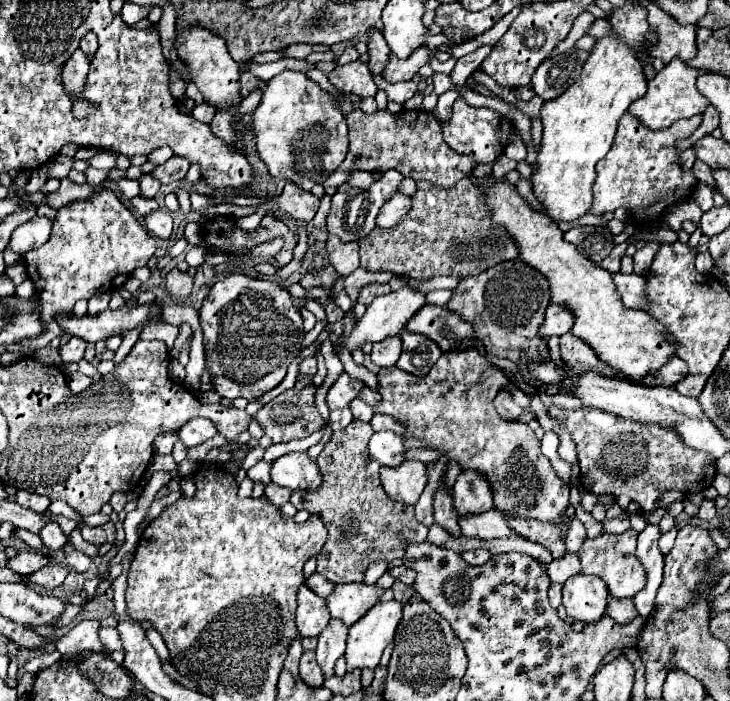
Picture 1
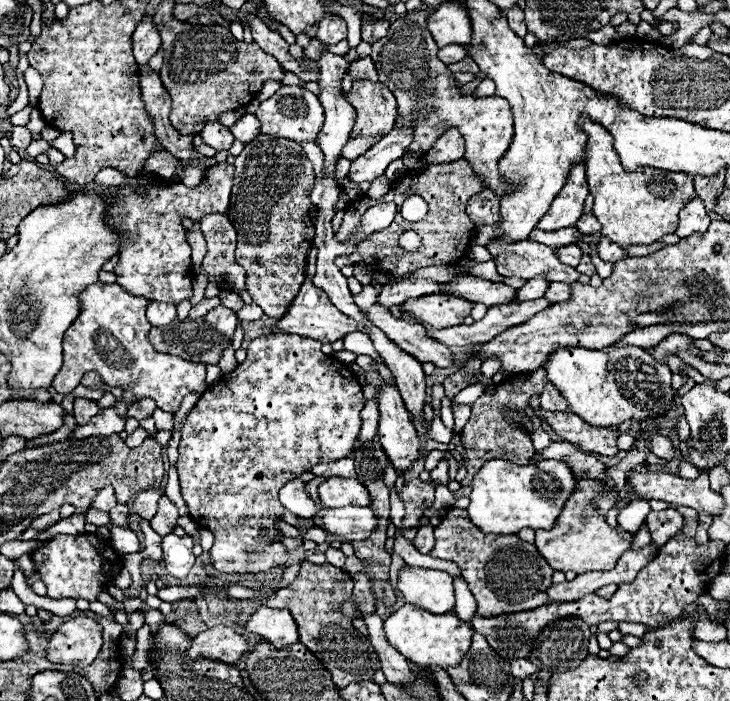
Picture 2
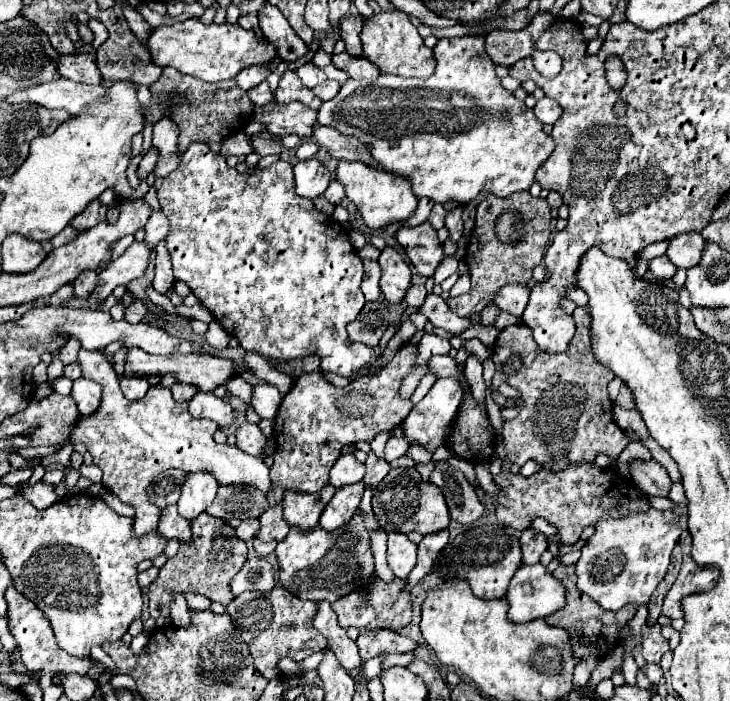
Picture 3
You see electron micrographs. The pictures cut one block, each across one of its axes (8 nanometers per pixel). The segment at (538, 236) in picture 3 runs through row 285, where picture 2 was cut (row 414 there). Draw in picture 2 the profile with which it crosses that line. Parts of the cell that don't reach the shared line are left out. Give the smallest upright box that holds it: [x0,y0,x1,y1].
[462,366,546,472]

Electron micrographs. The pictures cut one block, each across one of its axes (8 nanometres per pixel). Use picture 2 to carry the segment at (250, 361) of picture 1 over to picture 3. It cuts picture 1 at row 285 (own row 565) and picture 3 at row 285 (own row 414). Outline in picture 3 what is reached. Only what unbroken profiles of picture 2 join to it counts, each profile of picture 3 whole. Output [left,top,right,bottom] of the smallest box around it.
[158,142,384,380]

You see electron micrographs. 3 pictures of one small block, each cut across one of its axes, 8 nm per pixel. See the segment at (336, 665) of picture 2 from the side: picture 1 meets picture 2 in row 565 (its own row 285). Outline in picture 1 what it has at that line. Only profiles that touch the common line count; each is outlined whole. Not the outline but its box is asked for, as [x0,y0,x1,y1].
[300,264,338,292]

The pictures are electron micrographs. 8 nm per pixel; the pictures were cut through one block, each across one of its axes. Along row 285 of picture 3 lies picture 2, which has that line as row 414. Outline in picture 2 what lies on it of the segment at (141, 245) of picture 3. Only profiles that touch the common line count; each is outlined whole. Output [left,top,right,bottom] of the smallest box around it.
[72,406,126,438]

